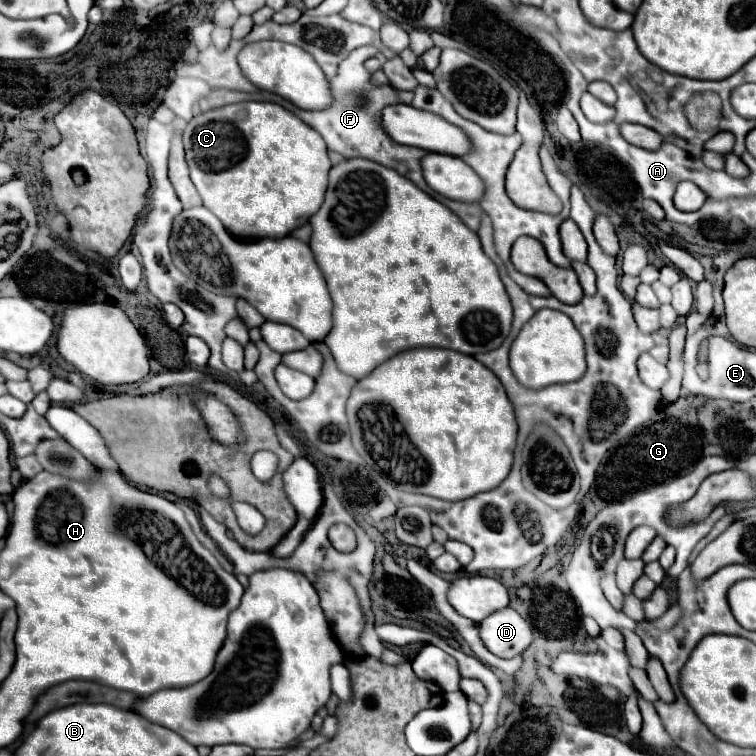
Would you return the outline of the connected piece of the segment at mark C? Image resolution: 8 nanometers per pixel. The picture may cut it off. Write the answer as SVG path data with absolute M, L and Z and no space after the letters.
M247 101L209 109L187 123L183 143L191 181L199 191L203 205L211 209L211 213L223 221L225 229L239 239L285 237L295 227L307 223L323 203L327 171L331 169L325 141L315 133L315 129L299 121L295 113L277 103Z

